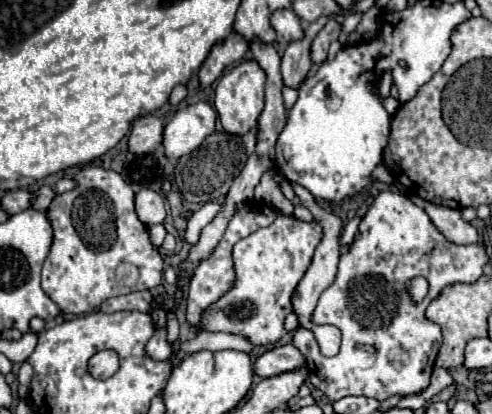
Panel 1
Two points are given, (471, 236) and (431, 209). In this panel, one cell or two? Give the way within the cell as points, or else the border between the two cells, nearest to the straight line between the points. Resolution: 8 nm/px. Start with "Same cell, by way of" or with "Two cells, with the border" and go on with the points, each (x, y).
Same cell, by way of (465, 239)

